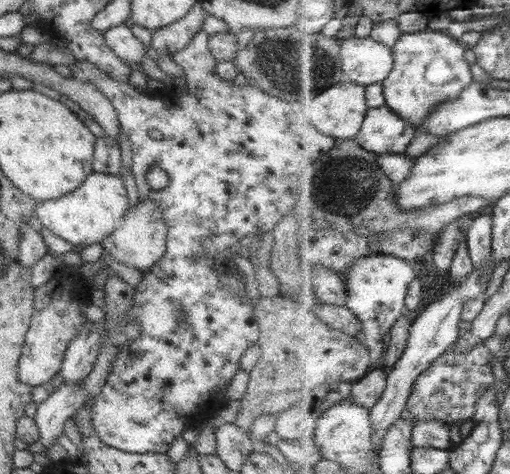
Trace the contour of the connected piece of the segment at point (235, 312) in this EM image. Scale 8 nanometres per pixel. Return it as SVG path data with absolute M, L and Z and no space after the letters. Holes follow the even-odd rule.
M200 30L182 50L172 55L172 58L181 66L184 74L186 74L186 91L180 93L178 100L180 102L172 102L172 106L160 106L158 104L146 104L144 100L140 100L140 96L144 96L143 93L138 92L138 96L134 98L132 96L132 85L128 81L118 81L118 79L112 79L106 71L98 69L98 67L92 65L90 61L74 61L70 64L69 69L72 70L72 76L80 82L90 82L93 84L108 100L111 102L113 107L116 109L118 118L120 121L121 130L127 134L128 140L130 140L131 148L133 150L133 164L132 174L134 175L137 189L139 190L139 199L142 201L153 201L162 210L163 220L166 221L167 225L167 250L163 258L150 270L146 276L142 276L142 281L135 288L134 299L132 299L132 309L128 311L128 315L124 319L120 319L120 323L116 323L116 330L121 332L122 328L126 324L138 324L142 328L142 336L137 340L130 340L126 342L124 346L118 347L118 355L112 363L110 373L108 373L108 380L103 384L98 398L94 400L96 404L90 406L90 418L92 418L92 428L96 432L96 436L102 440L104 444L112 446L118 450L125 450L129 453L152 453L162 452L166 453L170 448L170 444L177 438L182 437L182 434L187 429L199 429L201 428L210 418L216 417L219 411L225 407L228 403L226 399L226 388L231 388L234 375L240 370L240 358L242 354L248 350L248 348L257 344L260 335L260 325L256 320L256 313L254 313L254 307L252 307L254 299L246 292L246 286L242 274L236 265L234 256L238 256L240 240L247 236L253 235L267 235L275 227L278 221L284 216L287 216L296 210L296 204L298 204L298 198L300 197L300 185L302 184L302 174L310 174L311 190L314 190L314 184L317 184L317 178L314 178L314 174L318 174L318 161L325 154L330 154L331 150L334 150L338 144L338 140L334 137L326 135L316 125L314 125L313 118L310 117L306 120L302 115L303 106L300 102L288 102L284 99L276 96L264 93L260 87L254 87L246 85L236 85L233 81L222 79L220 75L216 74L215 68L218 62L209 52L208 38L209 34L204 30ZM152 130L158 130L162 138L156 138L152 136L150 132ZM154 166L160 166L168 173L168 186L155 192L148 186L146 182L146 173L150 171L150 168Z

